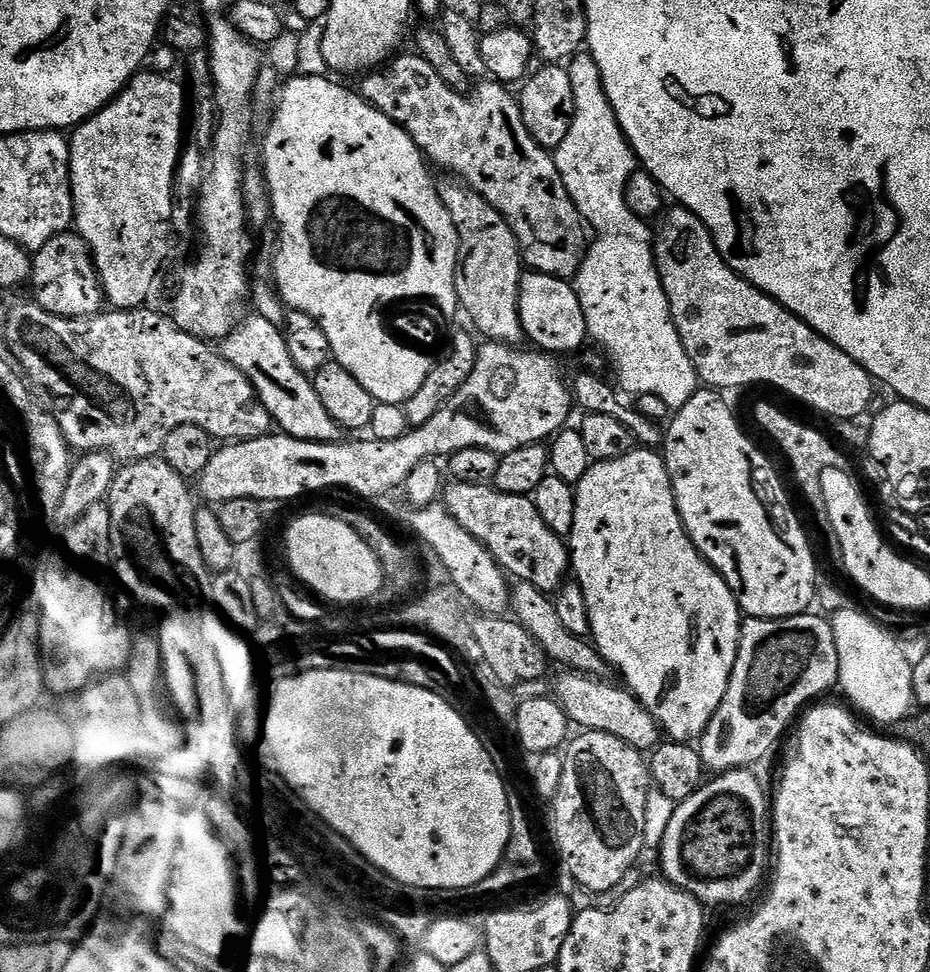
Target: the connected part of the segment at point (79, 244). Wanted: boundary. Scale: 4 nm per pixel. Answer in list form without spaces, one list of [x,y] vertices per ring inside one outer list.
[[[72,230],[54,237],[35,253],[30,288],[36,291],[35,303],[42,305],[50,314],[59,316],[94,316],[106,304],[104,289],[100,287],[100,276],[96,273],[96,263],[92,261],[92,249]]]

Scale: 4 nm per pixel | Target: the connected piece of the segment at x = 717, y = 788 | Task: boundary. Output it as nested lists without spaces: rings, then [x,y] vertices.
[[[729,770],[716,778],[713,784],[705,783],[693,796],[679,801],[664,834],[664,849],[660,852],[660,860],[664,863],[663,879],[685,888],[705,906],[713,904],[716,908],[724,908],[727,904],[746,903],[759,890],[764,875],[766,880],[773,867],[774,808],[769,793],[768,796],[764,793],[763,786],[752,772],[755,771],[741,771],[740,780],[736,780],[737,773]]]

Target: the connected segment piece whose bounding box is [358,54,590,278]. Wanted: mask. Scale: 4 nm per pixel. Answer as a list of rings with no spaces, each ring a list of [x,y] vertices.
[[[414,54],[414,56],[399,56],[400,55],[397,55],[391,62],[385,63],[383,66],[377,67],[375,70],[367,73],[367,75],[361,79],[364,81],[358,85],[360,95],[363,96],[369,104],[373,104],[375,108],[387,114],[395,124],[401,124],[405,130],[412,135],[412,140],[415,141],[420,151],[424,153],[429,161],[435,162],[435,160],[437,160],[442,167],[453,168],[453,170],[465,180],[463,183],[467,185],[475,195],[486,197],[487,200],[508,219],[508,224],[514,230],[514,234],[520,243],[520,250],[525,265],[527,265],[531,271],[545,272],[551,276],[559,276],[561,278],[575,277],[580,269],[580,265],[584,261],[585,253],[588,251],[590,245],[590,236],[586,231],[586,221],[584,217],[580,215],[579,209],[576,208],[575,201],[568,196],[566,182],[563,181],[563,176],[553,160],[553,153],[549,151],[549,149],[544,148],[543,145],[532,136],[532,131],[528,123],[525,122],[524,114],[520,109],[520,101],[517,93],[515,91],[511,92],[513,89],[505,86],[503,83],[490,82],[492,84],[488,84],[489,82],[480,82],[473,87],[471,95],[463,96],[462,94],[458,94],[457,91],[452,90],[450,86],[442,80],[441,75],[438,74],[438,70],[430,66],[430,62],[421,54]]]

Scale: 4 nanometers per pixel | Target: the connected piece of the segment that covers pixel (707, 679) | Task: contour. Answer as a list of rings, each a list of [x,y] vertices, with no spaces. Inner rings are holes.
[[[643,446],[637,447],[635,452],[626,454],[622,458],[614,458],[613,460],[601,460],[593,463],[591,470],[580,479],[580,483],[575,485],[576,489],[576,518],[574,520],[574,530],[570,537],[570,556],[574,561],[574,568],[580,571],[580,577],[578,577],[578,583],[581,588],[584,589],[584,597],[588,603],[588,616],[591,620],[591,635],[594,637],[595,647],[598,649],[601,656],[609,665],[612,664],[618,668],[623,674],[627,684],[627,687],[635,694],[644,705],[647,706],[648,712],[657,720],[657,723],[662,725],[663,731],[668,732],[673,741],[676,742],[696,742],[700,737],[708,731],[708,727],[712,724],[712,721],[716,719],[716,715],[724,707],[724,700],[728,697],[728,687],[731,684],[732,671],[736,666],[736,659],[739,656],[740,645],[740,632],[742,629],[742,609],[740,601],[736,599],[736,595],[732,593],[732,587],[724,581],[724,577],[704,559],[700,549],[696,547],[696,544],[688,536],[688,531],[684,528],[684,520],[680,516],[680,508],[676,504],[676,491],[672,489],[672,475],[668,473],[668,466],[665,457],[661,455],[659,451]]]

